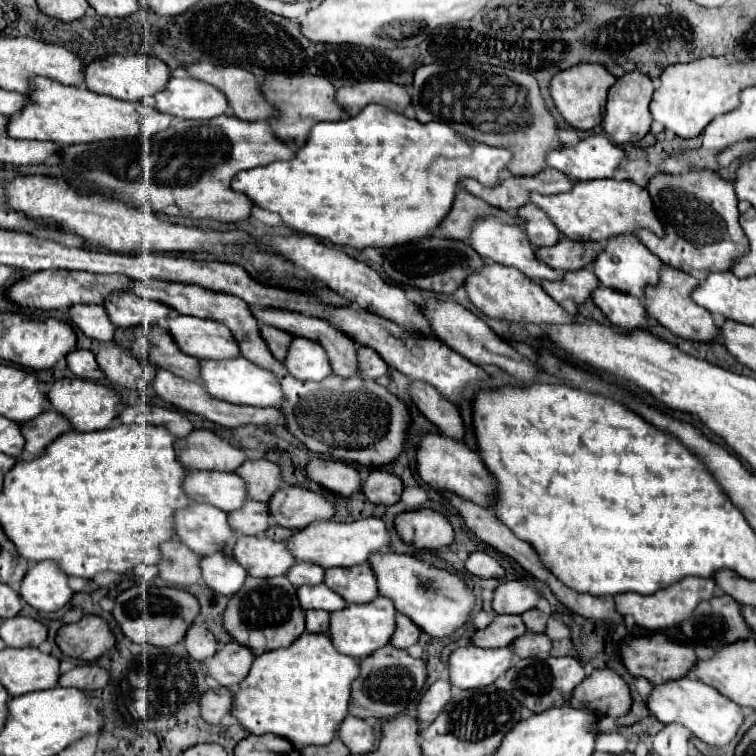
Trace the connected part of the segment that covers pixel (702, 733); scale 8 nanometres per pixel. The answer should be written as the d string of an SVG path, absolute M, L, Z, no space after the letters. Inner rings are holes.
M684 676L684 680L672 680L672 684L652 686L646 706L662 724L678 722L678 724L686 726L688 730L692 730L694 736L698 736L700 740L704 740L710 746L728 744L736 736L736 730L740 728L740 724L744 720L744 712L736 702L732 704L732 700L722 696L712 686L708 686L700 680L692 680L688 676Z

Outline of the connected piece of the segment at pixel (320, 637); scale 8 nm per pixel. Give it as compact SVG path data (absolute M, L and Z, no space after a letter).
M304 632L302 636L298 636L288 648L280 648L276 652L264 652L260 656L254 658L252 662L252 668L246 676L246 680L240 684L240 690L234 694L234 704L232 704L232 710L230 714L246 728L250 734L276 734L276 736L282 736L286 740L290 740L296 748L304 748L304 746L310 746L310 744L328 744L334 736L336 736L336 730L340 726L340 722L348 716L348 702L350 702L350 684L352 680L358 676L358 660L352 658L352 656L346 656L346 654L340 654L334 646L332 646L332 640L328 634L312 634L312 632Z

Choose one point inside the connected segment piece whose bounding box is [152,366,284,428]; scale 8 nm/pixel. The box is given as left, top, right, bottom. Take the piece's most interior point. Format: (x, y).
(190, 396)

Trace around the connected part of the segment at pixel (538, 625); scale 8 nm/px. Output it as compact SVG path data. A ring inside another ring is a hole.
M528 610L528 612L522 614L522 620L524 620L524 624L526 624L526 628L530 632L544 632L548 618L550 616L544 614L544 612L540 612L540 610Z

